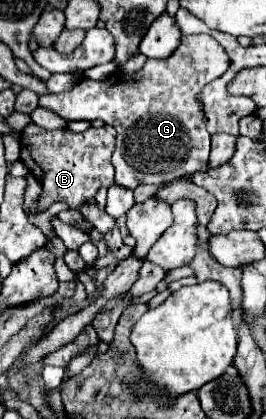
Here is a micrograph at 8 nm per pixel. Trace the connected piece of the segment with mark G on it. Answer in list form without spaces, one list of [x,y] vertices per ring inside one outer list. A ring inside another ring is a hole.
[[[187,35],[181,45],[167,59],[147,59],[147,63],[127,81],[121,73],[111,75],[105,81],[81,79],[73,89],[63,93],[47,93],[39,97],[39,107],[49,109],[65,121],[93,121],[101,119],[117,129],[117,147],[111,163],[115,167],[115,183],[125,189],[135,189],[139,183],[169,183],[177,177],[189,177],[197,171],[207,169],[211,135],[205,129],[205,115],[197,99],[199,91],[213,79],[221,77],[229,69],[229,57],[225,49],[209,35]]]

